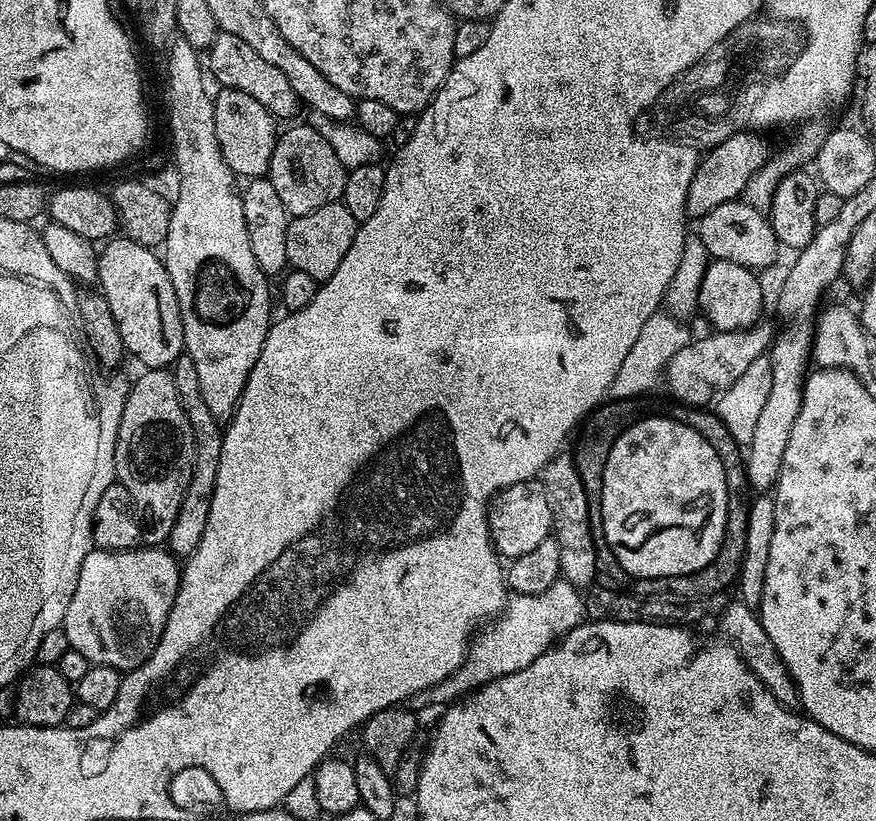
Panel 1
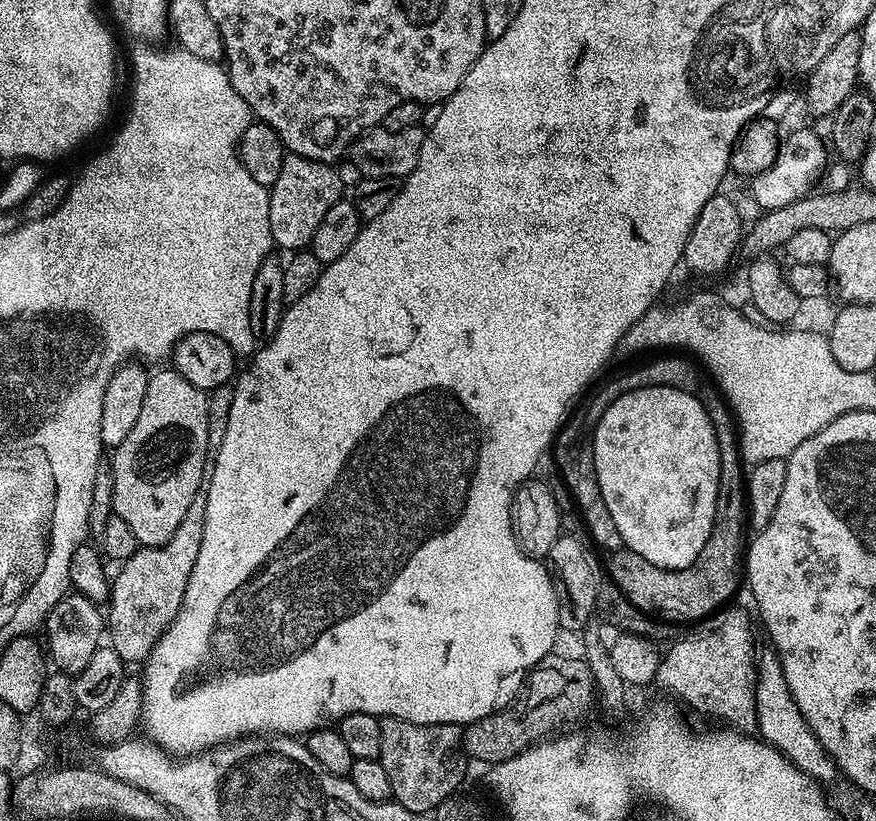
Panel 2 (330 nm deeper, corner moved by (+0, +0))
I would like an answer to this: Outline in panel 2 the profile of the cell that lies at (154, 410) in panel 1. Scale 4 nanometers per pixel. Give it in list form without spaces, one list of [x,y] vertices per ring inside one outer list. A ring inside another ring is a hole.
[[[175,370],[168,372],[153,371],[148,378],[146,398],[142,398],[142,411],[138,422],[130,430],[126,442],[119,444],[111,453],[110,471],[114,478],[114,515],[122,518],[130,531],[134,533],[137,545],[145,548],[157,548],[166,542],[178,530],[194,494],[202,491],[206,484],[206,469],[210,464],[210,450],[206,446],[206,418],[208,417],[208,393],[190,386]]]

